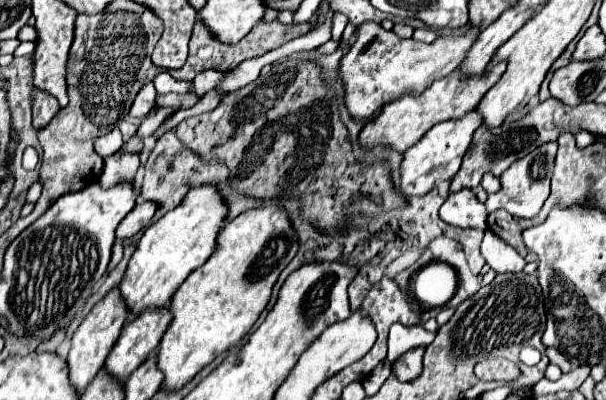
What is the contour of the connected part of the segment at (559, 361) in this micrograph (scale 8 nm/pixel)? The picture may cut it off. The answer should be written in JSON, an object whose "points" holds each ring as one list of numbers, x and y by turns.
{"points":[[548,347,546,349,546,355,548,355,548,359,550,359,551,364,555,364,562,369,563,373,568,373,571,371,572,366,570,361,558,351,558,349,554,349,554,347]]}

